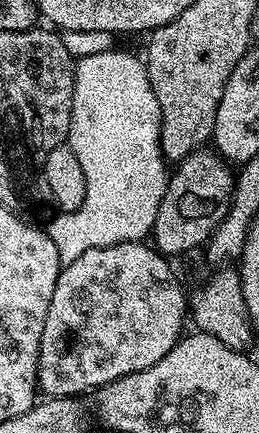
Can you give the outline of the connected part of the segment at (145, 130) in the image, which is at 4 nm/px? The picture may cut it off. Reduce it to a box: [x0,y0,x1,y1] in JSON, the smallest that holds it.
[49,49,169,264]

